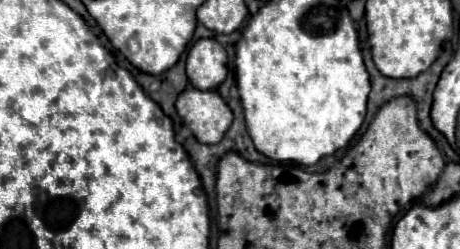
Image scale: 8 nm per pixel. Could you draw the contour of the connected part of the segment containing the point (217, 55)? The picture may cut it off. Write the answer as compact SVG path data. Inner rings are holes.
M199 39L187 53L187 77L197 89L217 89L227 75L227 53L215 39Z

